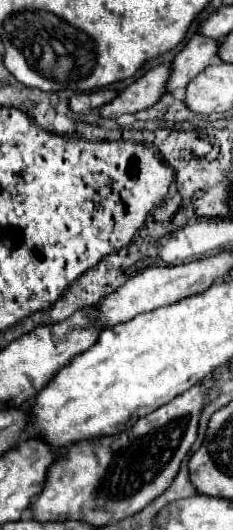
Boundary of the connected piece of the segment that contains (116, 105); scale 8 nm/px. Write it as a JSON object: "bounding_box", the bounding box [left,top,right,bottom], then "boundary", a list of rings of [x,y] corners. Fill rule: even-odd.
{"bounding_box":[99,63,171,119],"boundary":[[[167,63],[149,69],[143,77],[139,77],[139,81],[131,83],[123,93],[119,93],[119,97],[103,105],[99,113],[103,117],[117,119],[123,113],[139,113],[143,109],[153,107],[167,93],[169,77],[171,77],[171,65]]]}

